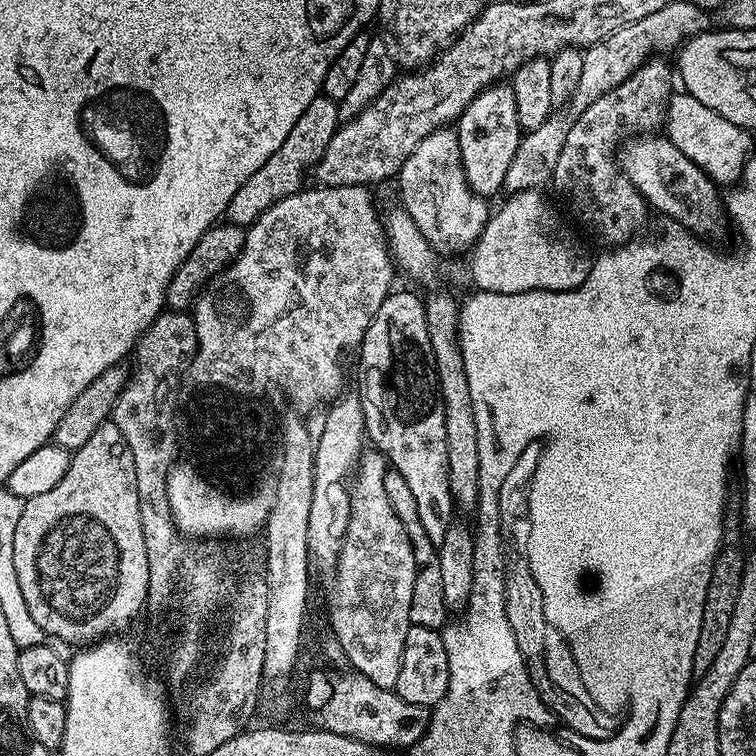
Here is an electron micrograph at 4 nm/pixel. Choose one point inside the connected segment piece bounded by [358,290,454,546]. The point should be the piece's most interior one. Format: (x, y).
(403, 411)

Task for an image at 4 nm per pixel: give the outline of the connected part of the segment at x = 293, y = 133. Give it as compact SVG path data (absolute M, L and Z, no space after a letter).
M323 94L307 101L304 106L304 113L294 122L294 126L288 129L282 143L276 145L274 154L266 158L266 162L230 198L230 206L226 213L226 220L229 224L247 226L254 223L266 209L274 206L282 198L301 191L305 187L304 175L315 169L316 163L326 154L326 146L330 146L330 138L334 138L337 128L340 127L340 109L337 101L331 100Z

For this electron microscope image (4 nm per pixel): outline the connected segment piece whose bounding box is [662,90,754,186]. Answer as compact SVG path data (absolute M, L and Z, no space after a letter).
M683 90L673 91L668 97L662 128L668 140L674 142L690 162L697 164L709 180L720 186L732 186L739 181L744 173L744 163L753 151L753 133L722 118L722 114L710 110L710 106L702 106L698 98Z

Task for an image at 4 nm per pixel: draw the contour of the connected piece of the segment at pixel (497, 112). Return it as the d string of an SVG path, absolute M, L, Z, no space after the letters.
M497 82L479 92L474 102L464 108L454 131L462 150L466 182L480 196L492 198L496 191L504 188L506 170L510 170L510 162L514 162L522 135L511 83Z

